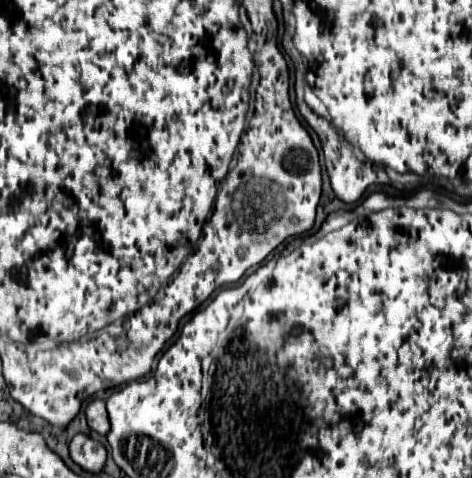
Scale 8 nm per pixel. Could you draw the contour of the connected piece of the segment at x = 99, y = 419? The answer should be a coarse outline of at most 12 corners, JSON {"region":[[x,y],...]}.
{"region":[[95,399],[87,407],[87,423],[99,435],[109,433],[105,401]]}

